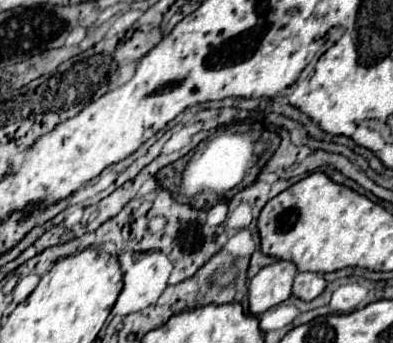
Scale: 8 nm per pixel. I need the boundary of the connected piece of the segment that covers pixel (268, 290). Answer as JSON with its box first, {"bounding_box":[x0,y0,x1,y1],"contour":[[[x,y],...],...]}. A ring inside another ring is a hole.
{"bounding_box":[249,261,297,315],"contour":[[[275,261],[263,267],[249,283],[249,311],[261,315],[289,299],[295,275],[297,267],[291,261]]]}

